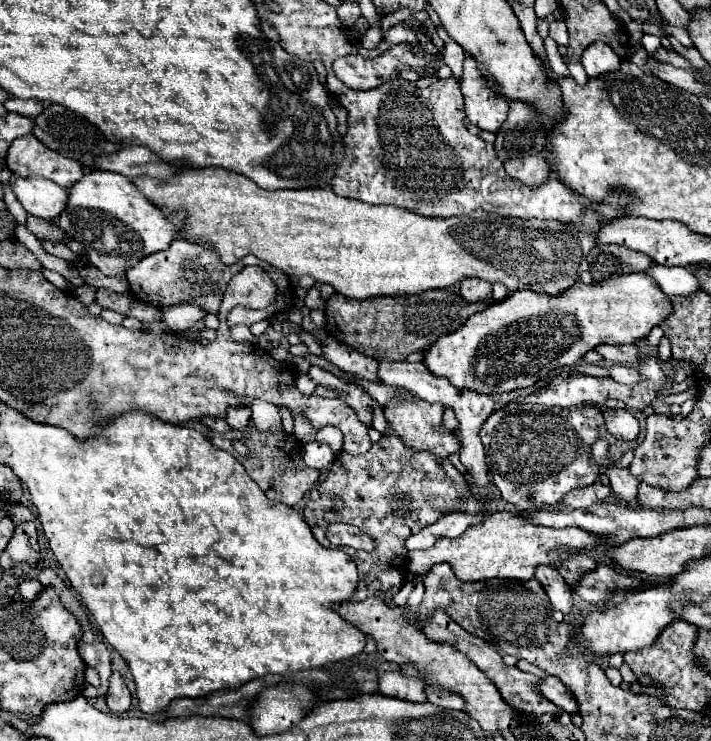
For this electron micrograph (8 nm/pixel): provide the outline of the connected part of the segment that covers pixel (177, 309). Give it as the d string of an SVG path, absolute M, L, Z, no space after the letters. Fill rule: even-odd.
M172 305L164 307L164 323L172 331L188 331L196 321L206 317L204 309L198 309L198 305Z

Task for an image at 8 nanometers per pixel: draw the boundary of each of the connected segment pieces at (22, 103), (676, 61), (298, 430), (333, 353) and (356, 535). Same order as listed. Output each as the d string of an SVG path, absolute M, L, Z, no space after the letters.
M8 97L6 99L6 109L12 113L20 113L26 117L38 117L38 113L42 113L42 105L38 99L16 99L16 97Z
M658 49L653 54L649 54L650 57L655 59L660 59L660 61L664 61L664 63L670 63L670 65L674 65L674 67L682 67L682 69L688 69L688 71L692 71L690 69L690 65L688 65L688 61L686 59L682 59L676 51L666 51L666 49Z
M302 416L294 419L294 435L300 437L302 443L312 443L316 439L316 429Z
M328 339L324 345L324 357L350 375L358 375L366 381L378 381L378 361L374 357L358 353L356 349L350 349L350 345Z
M348 523L328 525L326 537L336 547L354 547L354 549L364 549L364 551L374 549L374 541L366 533L362 533L358 527L348 525Z

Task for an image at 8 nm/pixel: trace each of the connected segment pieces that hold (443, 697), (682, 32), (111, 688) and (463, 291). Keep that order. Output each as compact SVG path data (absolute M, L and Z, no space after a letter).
M436 685L426 687L426 697L428 697L430 703L446 707L446 709L458 709L458 711L464 709L464 699L462 697L458 697L456 693L450 693L446 689L438 689Z
M666 25L666 33L672 35L672 37L676 37L682 45L692 47L692 39L690 39L690 35L688 35L688 31L684 27L670 27L670 25Z
M114 671L110 675L106 703L108 703L110 711L114 711L114 713L124 713L130 707L130 691L124 685L124 679L122 679L122 675L118 671Z
M466 279L460 283L460 295L464 301L470 303L482 303L492 299L492 285L482 279Z

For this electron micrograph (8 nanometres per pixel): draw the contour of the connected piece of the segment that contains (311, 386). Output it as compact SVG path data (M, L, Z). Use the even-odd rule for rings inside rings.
M305 373L297 376L295 385L299 391L304 393L304 395L312 395L314 389L316 389L316 383L314 383L314 381Z

